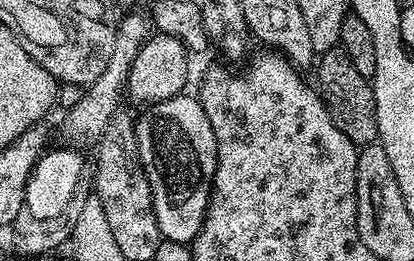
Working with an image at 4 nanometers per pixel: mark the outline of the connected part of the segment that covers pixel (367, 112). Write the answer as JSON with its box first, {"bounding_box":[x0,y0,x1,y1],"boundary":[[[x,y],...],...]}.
{"bounding_box":[315,45,379,145],"boundary":[[[338,45],[319,55],[315,63],[316,71],[316,90],[329,111],[331,121],[339,129],[339,133],[343,133],[358,145],[378,142],[379,121],[373,84],[370,79],[363,77],[363,73],[359,73],[359,69],[355,69],[355,65],[351,65],[351,57],[347,57],[344,49]]]}

